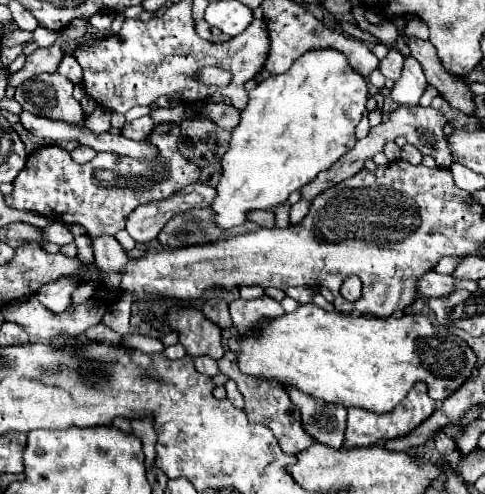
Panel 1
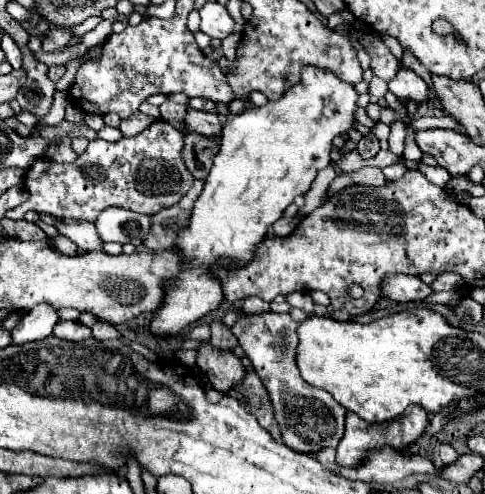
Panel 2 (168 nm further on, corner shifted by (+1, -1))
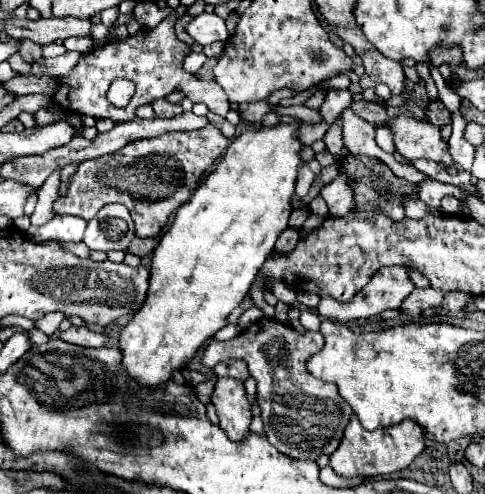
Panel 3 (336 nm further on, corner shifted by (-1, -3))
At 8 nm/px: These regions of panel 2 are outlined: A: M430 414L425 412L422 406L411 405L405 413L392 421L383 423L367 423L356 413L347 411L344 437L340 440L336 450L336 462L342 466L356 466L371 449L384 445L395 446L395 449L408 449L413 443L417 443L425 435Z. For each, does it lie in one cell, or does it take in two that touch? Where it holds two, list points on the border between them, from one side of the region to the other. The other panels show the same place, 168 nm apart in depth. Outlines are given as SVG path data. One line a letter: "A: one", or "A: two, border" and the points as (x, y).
A: one

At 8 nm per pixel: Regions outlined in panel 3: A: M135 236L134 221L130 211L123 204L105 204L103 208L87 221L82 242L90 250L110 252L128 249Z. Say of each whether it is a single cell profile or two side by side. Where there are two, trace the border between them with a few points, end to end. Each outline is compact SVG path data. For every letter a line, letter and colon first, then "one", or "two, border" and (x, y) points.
A: one

